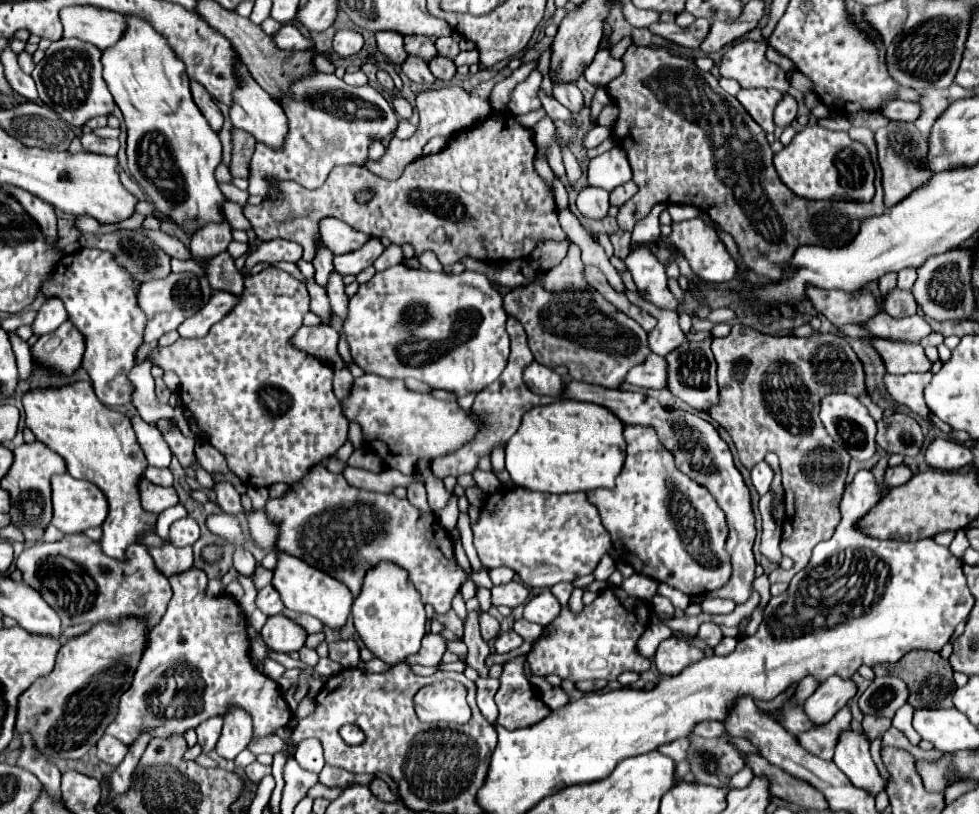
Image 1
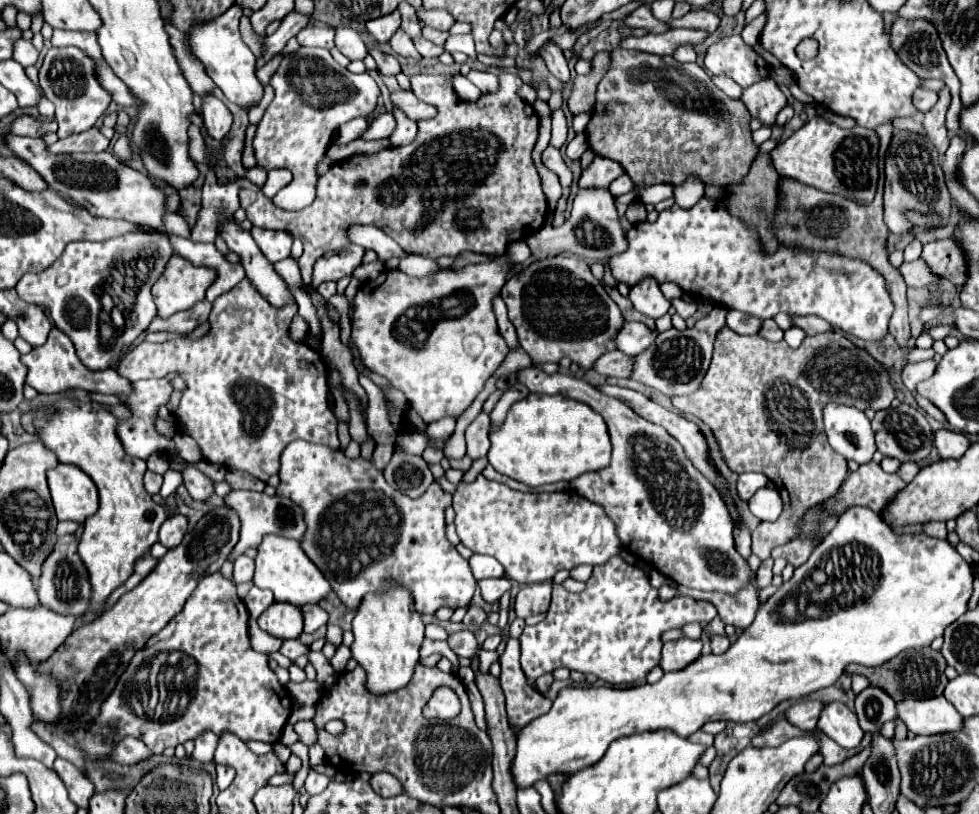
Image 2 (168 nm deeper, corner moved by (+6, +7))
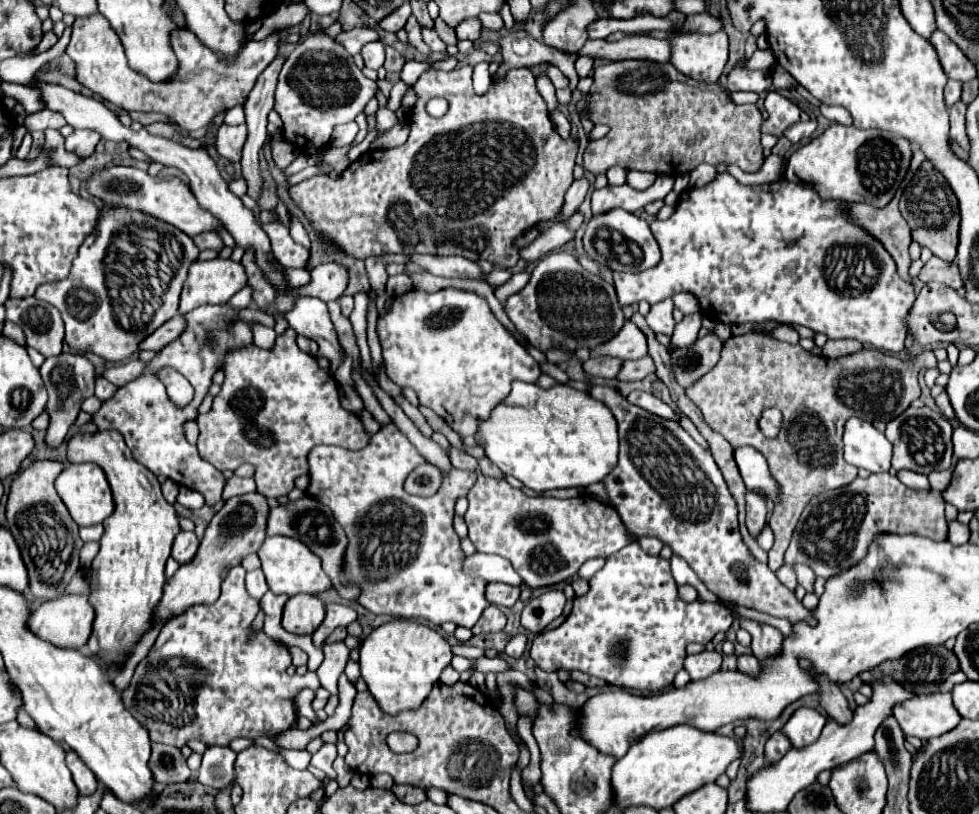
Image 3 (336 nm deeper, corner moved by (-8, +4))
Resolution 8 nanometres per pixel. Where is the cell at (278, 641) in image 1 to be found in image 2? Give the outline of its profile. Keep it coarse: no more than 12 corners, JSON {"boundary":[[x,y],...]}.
{"boundary":[[272,603],[258,619],[278,639],[296,639],[304,629],[302,611]]}

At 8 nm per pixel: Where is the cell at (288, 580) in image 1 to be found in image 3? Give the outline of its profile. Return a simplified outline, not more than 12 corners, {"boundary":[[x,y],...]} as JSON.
{"boundary":[[268,536],[258,550],[274,594],[332,588],[320,558],[294,538]]}

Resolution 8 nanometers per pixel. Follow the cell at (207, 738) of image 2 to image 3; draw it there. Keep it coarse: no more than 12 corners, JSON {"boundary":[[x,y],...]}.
{"boundary":[[228,746],[204,752],[198,780],[224,788],[234,780],[236,752]]}

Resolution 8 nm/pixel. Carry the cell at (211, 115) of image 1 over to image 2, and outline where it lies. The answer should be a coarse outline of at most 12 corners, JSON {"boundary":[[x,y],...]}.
{"boundary":[[206,97],[202,117],[210,137],[224,139],[232,127],[230,109]]}

